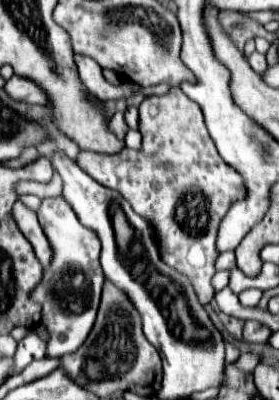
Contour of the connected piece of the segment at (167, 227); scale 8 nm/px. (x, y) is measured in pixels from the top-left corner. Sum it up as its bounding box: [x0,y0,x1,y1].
[76,88,246,306]

